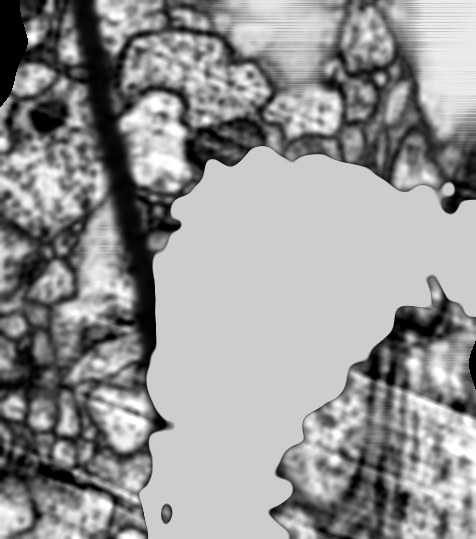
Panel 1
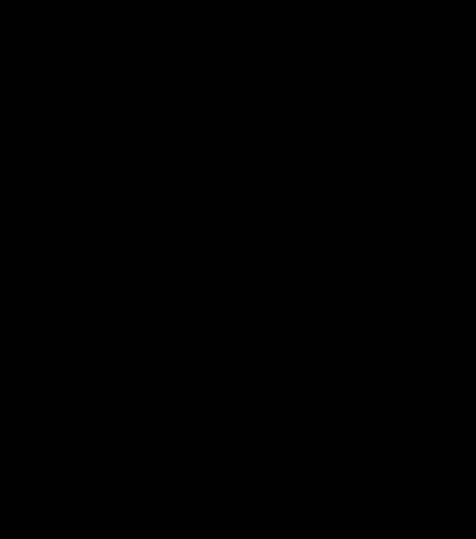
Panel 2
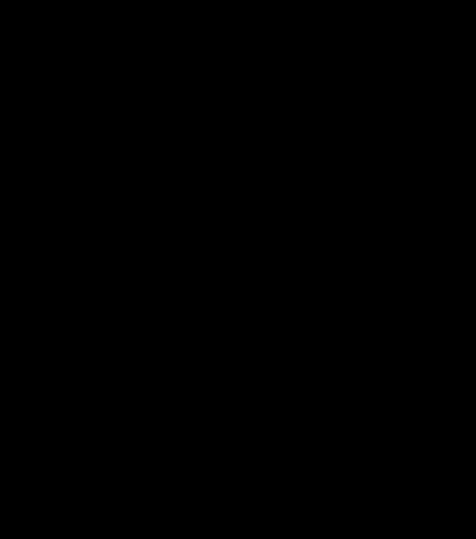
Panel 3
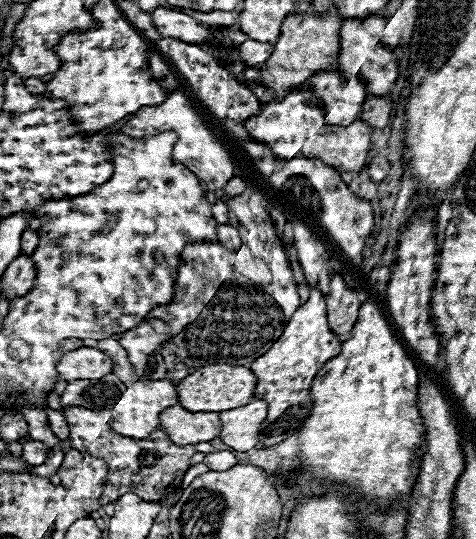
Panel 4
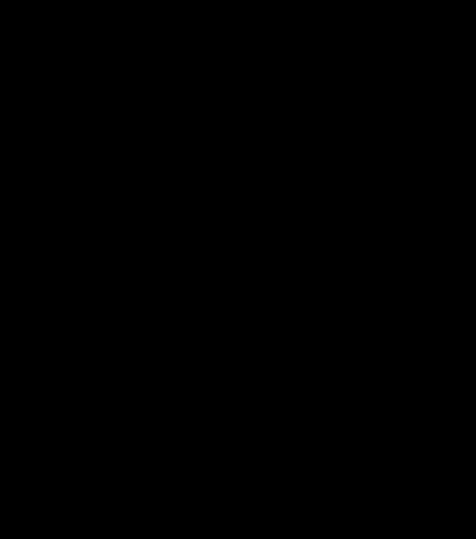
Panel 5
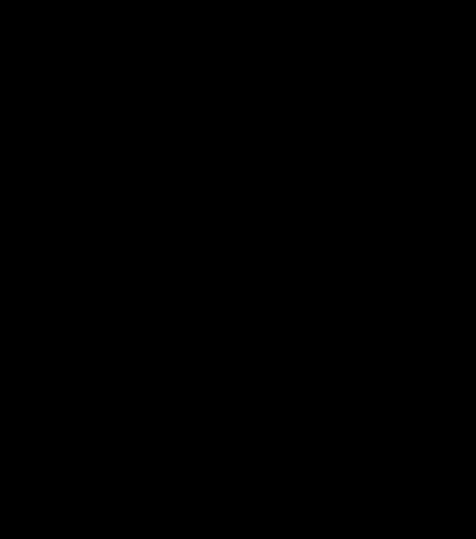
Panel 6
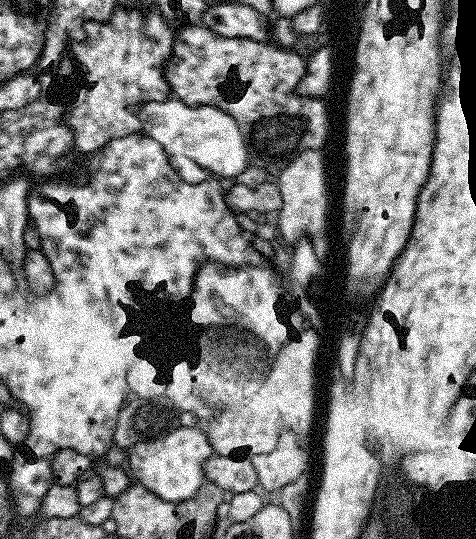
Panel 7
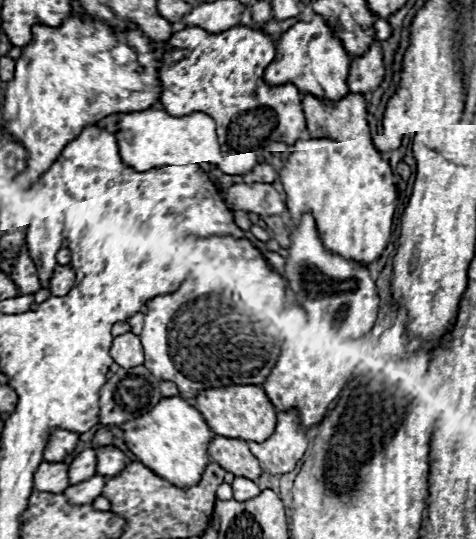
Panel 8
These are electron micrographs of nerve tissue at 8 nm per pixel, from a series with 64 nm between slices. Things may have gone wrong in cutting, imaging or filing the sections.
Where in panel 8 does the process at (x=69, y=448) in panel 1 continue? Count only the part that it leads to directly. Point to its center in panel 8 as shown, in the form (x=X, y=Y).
(x=83, y=467)

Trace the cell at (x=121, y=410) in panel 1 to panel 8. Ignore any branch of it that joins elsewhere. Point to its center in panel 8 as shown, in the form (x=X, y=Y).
(x=173, y=445)

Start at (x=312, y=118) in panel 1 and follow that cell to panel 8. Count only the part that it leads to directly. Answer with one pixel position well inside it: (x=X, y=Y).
(x=310, y=54)

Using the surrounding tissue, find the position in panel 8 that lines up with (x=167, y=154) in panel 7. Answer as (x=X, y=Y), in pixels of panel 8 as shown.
(x=119, y=149)

